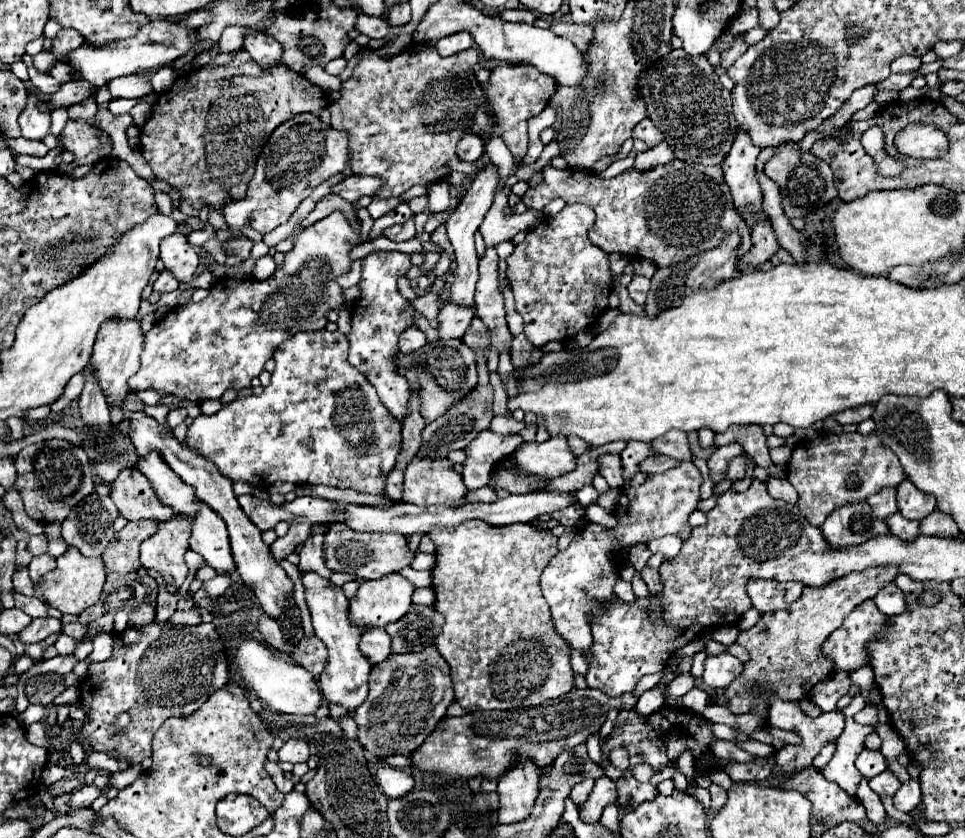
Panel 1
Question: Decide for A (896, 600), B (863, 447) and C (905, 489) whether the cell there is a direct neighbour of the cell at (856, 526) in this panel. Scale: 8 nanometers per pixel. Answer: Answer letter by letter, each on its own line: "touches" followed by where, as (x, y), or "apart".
A: apart
B: touches (838, 508)
C: apart

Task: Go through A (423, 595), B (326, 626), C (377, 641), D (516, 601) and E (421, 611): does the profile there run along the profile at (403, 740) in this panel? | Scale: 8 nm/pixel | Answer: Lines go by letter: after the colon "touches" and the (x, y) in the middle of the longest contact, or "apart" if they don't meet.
A: apart
B: touches (368, 691)
C: touches (381, 661)
D: touches (449, 669)
E: touches (413, 651)

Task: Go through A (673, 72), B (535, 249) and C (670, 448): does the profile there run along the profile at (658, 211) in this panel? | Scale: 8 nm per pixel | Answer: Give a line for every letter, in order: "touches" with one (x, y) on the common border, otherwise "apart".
A: touches (690, 161)
B: touches (591, 226)
C: apart

